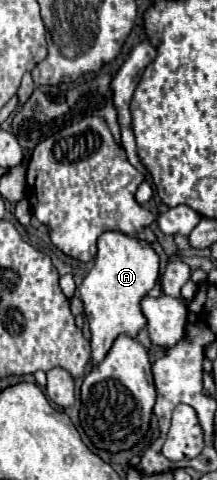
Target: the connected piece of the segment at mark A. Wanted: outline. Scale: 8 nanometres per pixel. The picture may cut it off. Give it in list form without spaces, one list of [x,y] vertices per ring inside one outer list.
[[[117,229],[99,235],[95,265],[79,287],[91,333],[91,357],[95,365],[107,355],[117,335],[137,337],[141,327],[147,325],[147,319],[141,311],[141,299],[155,287],[157,279],[159,255],[151,243]]]

